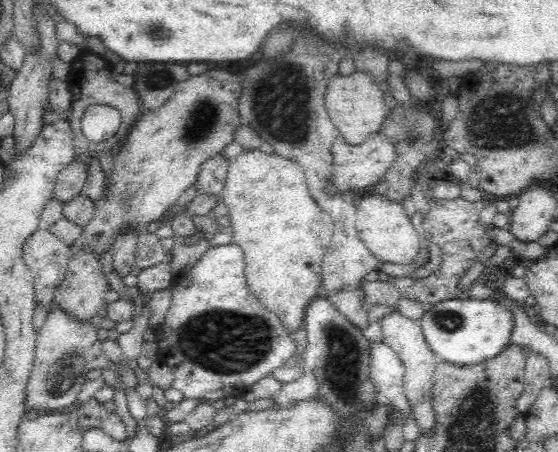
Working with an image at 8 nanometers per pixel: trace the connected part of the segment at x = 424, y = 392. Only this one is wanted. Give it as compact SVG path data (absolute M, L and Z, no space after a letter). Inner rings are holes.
M391 310L383 315L379 320L382 331L383 341L395 352L403 365L404 373L404 394L409 398L411 411L420 432L426 432L435 425L435 414L431 405L432 379L434 376L436 363L439 361L435 353L429 349L424 340L420 320L411 320L411 318L401 314L399 310Z

